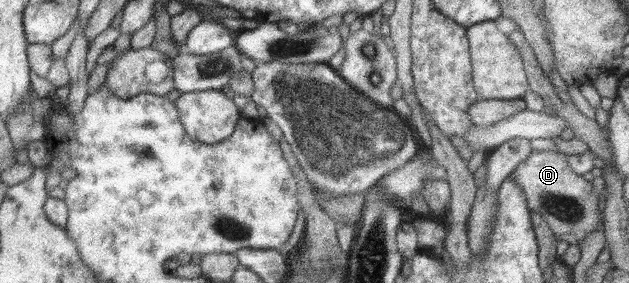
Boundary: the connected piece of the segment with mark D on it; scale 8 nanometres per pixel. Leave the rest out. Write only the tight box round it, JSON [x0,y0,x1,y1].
[510,151,600,245]

